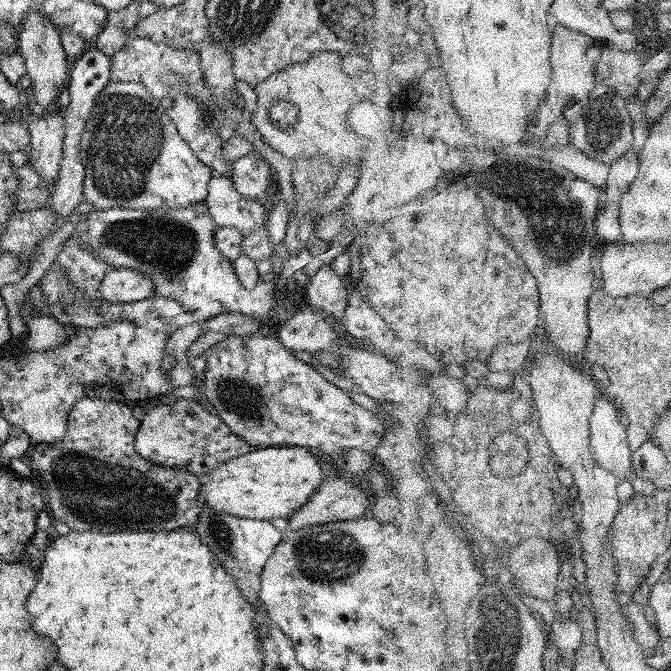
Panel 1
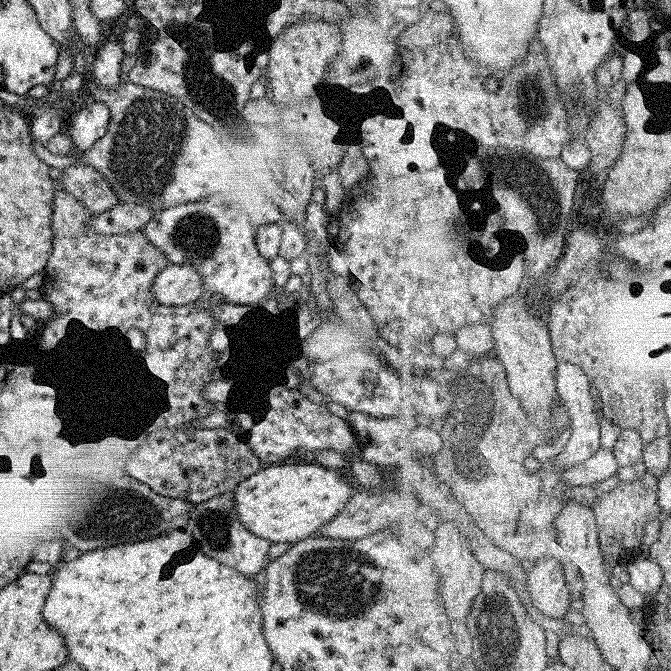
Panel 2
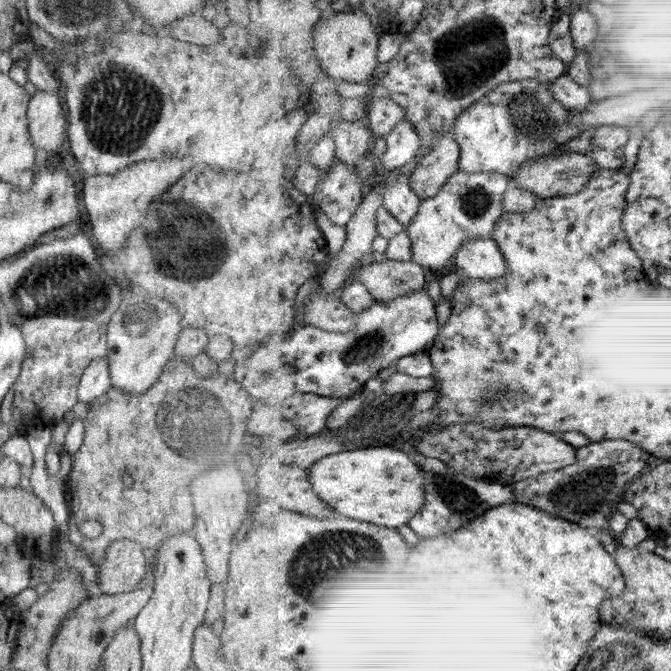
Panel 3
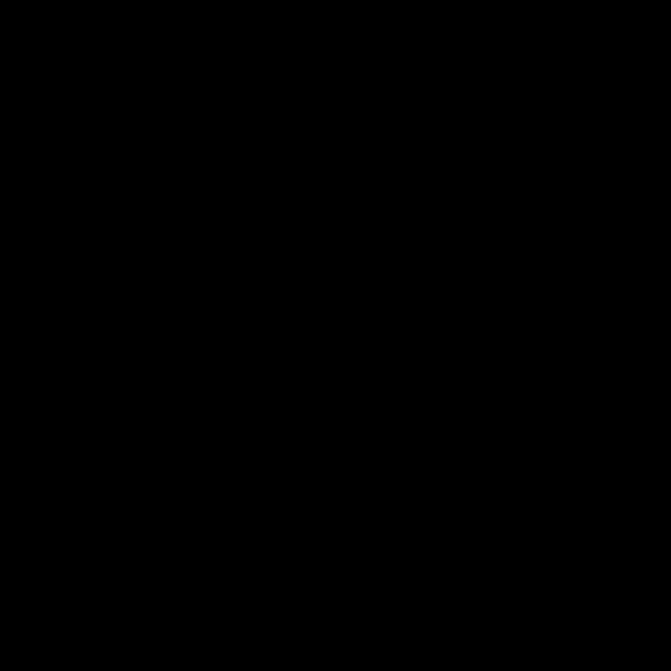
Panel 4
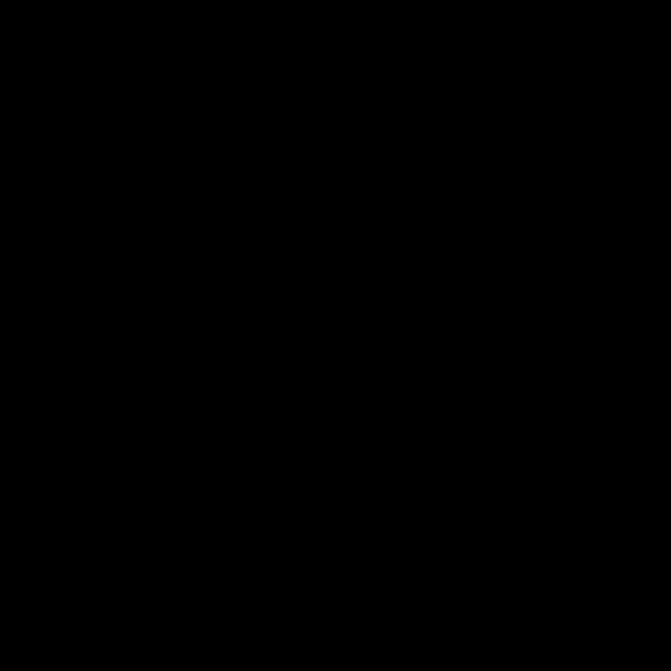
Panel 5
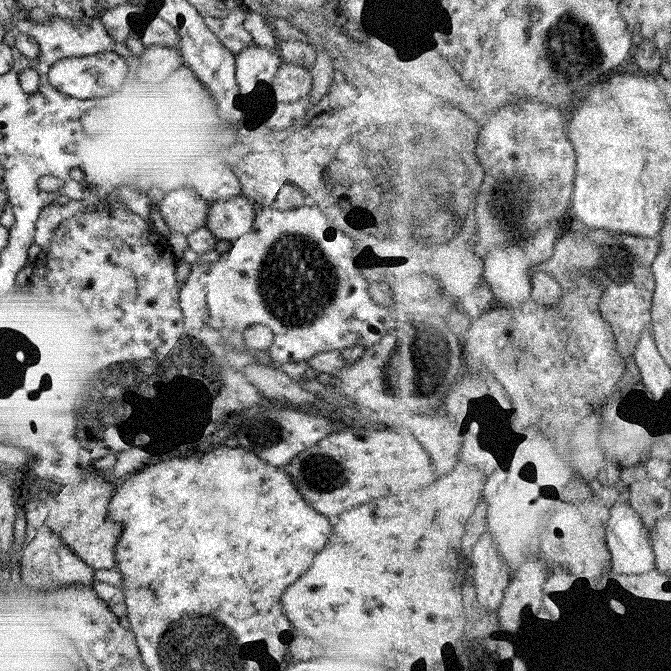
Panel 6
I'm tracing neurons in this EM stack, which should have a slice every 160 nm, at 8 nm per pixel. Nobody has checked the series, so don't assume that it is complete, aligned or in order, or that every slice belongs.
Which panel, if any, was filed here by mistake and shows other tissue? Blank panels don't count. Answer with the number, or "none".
none

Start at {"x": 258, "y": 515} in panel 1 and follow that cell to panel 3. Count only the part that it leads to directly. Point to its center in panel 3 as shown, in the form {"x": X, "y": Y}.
{"x": 383, "y": 486}

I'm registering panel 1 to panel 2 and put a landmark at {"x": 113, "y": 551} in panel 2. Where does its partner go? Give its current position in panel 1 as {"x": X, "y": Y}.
{"x": 114, "y": 530}

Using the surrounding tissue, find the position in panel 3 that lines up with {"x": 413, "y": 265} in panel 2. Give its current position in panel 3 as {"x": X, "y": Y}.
{"x": 245, "y": 280}

